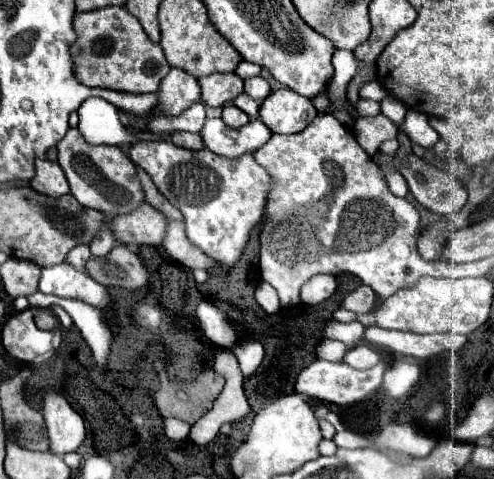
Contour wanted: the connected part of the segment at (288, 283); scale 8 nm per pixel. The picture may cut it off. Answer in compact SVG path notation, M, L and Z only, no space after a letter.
M317 95L313 97L313 103L319 115L301 133L271 135L271 139L253 155L255 161L271 175L271 191L265 203L259 235L259 267L263 279L277 289L281 305L299 305L299 291L303 283L317 273L351 273L369 285L381 299L391 297L403 287L413 287L425 275L437 275L433 271L435 261L425 261L417 253L417 235L421 227L419 211L413 203L403 197L395 197L389 191L379 165L369 159L355 135L332 114L325 113L329 99L325 95Z

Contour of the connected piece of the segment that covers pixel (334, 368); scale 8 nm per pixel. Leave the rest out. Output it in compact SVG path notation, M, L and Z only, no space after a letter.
M317 359L299 373L295 389L299 393L305 393L305 395L321 399L321 401L329 401L329 403L337 403L337 405L351 405L351 403L359 403L359 401L369 399L379 389L385 367L387 365L381 361L373 369L359 371L359 369L353 369L353 367L345 365L345 363L331 363L331 361Z

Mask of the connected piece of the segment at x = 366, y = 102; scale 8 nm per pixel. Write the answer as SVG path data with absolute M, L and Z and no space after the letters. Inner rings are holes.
M359 99L355 103L355 111L361 115L361 117L371 117L371 115L379 115L381 109L379 109L379 103L377 101L371 101L371 99Z

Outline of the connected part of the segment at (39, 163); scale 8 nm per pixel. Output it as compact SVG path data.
M37 159L35 161L35 177L31 179L31 187L47 197L61 197L69 193L67 177L59 163L51 163L47 159Z

